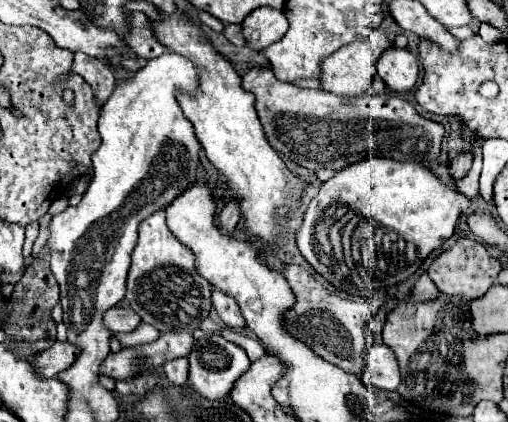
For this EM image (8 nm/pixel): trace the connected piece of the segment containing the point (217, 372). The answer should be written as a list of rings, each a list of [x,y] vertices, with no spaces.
[[[221,334],[203,336],[201,340],[195,340],[195,346],[189,354],[189,384],[201,396],[209,400],[221,400],[231,392],[235,380],[249,368],[249,364],[251,362],[239,344],[225,340]]]

